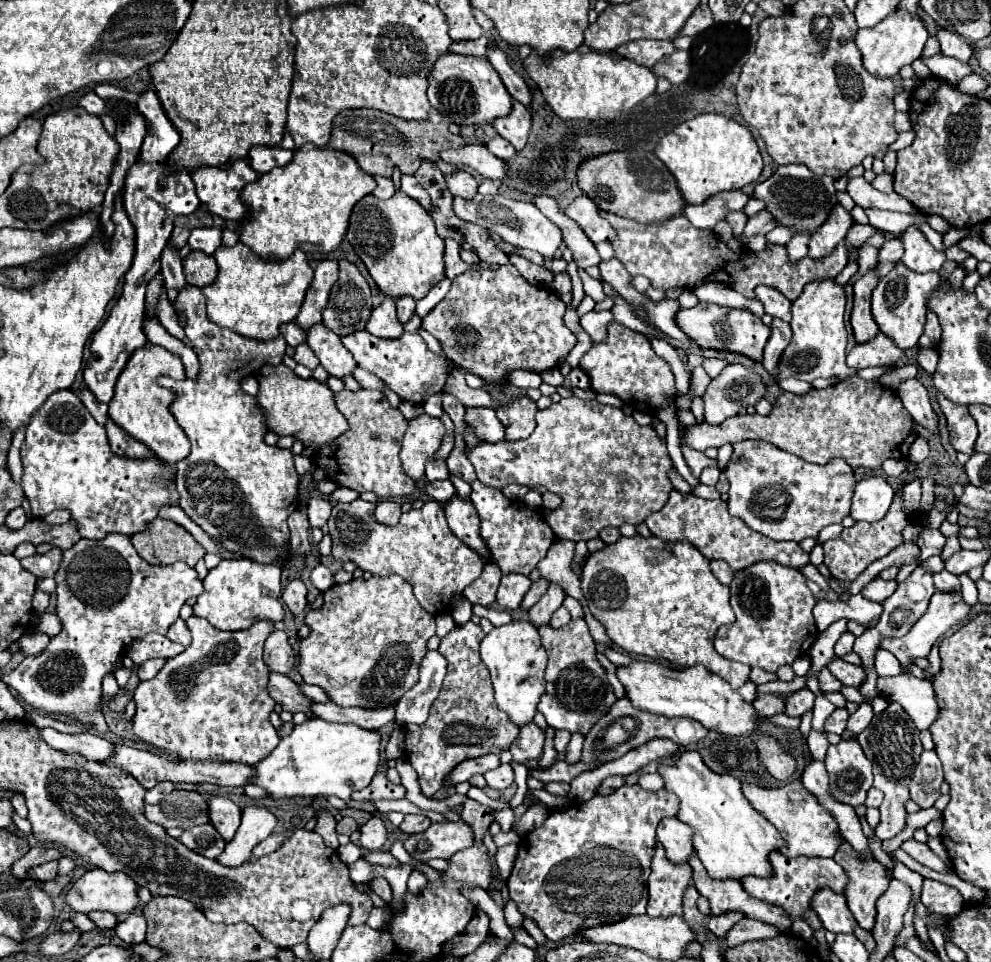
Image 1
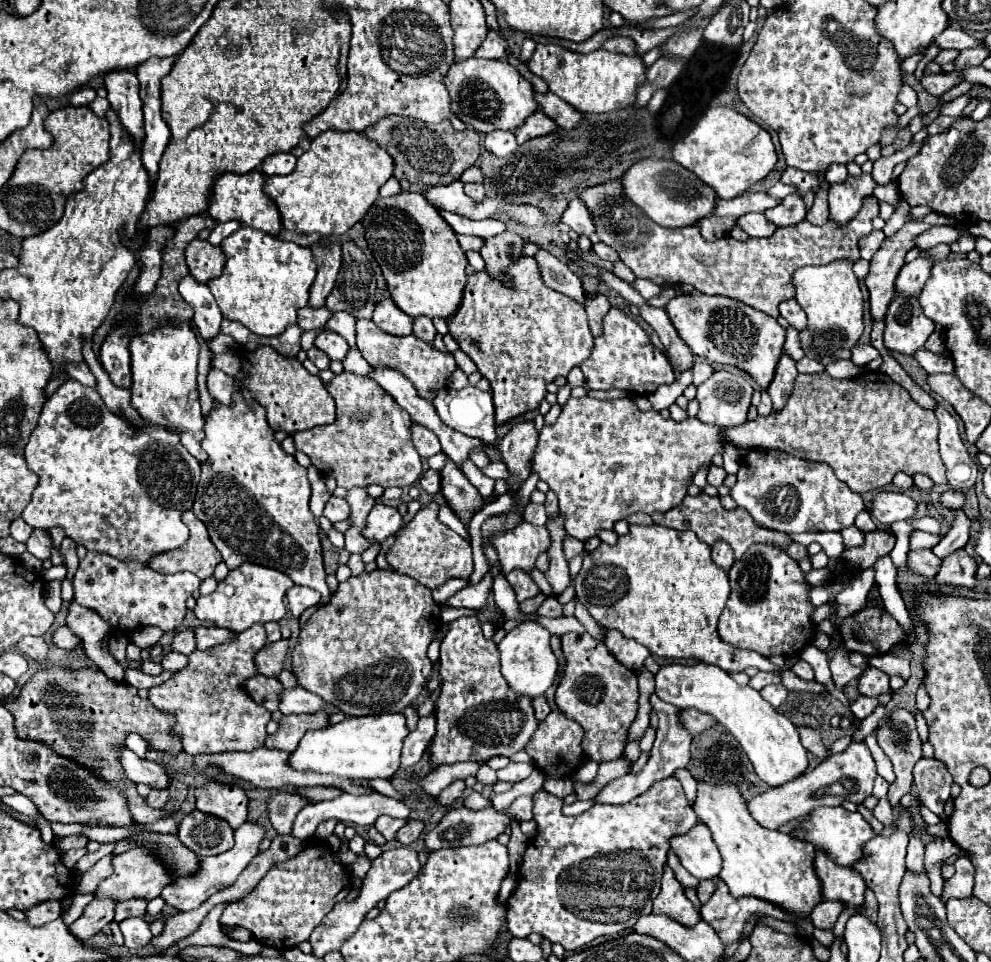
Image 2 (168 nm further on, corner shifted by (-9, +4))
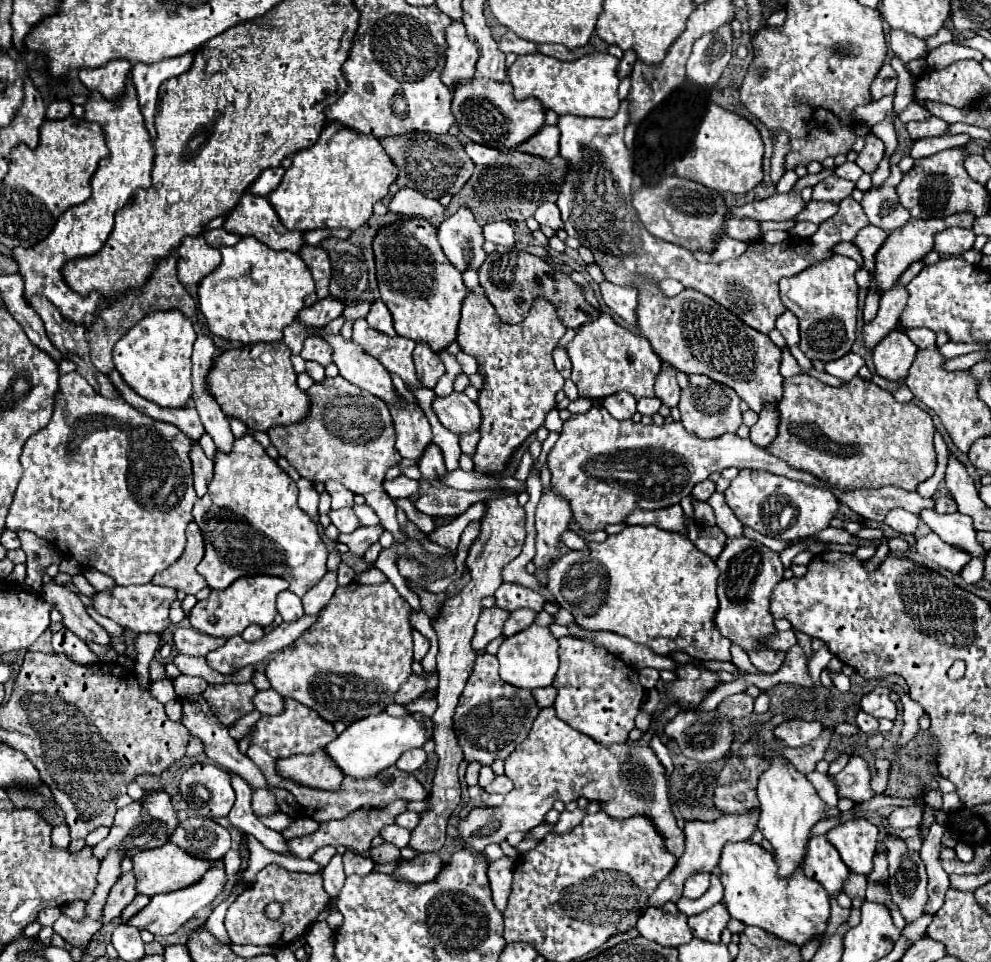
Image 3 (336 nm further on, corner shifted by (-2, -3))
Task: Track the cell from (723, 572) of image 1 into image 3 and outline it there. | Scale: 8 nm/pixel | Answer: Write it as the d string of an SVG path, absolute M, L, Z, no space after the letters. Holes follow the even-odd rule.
M688 520L686 530L688 530L688 538L692 540L692 544L698 546L698 550L706 552L712 560L718 558L726 542L726 534L718 526L700 526L694 520Z

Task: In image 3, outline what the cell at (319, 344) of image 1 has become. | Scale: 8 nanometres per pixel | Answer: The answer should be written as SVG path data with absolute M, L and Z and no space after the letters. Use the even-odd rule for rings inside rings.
M308 338L304 342L304 350L300 352L304 360L314 360L322 366L328 366L332 362L332 350L328 342L322 342L322 338Z

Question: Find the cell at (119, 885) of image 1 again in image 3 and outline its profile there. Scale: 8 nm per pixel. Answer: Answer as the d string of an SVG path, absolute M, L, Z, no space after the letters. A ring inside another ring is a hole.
M170 842L160 848L154 848L154 850L136 852L132 856L132 860L134 860L134 874L136 874L136 890L138 890L138 894L146 894L146 896L188 888L188 886L196 884L198 878L202 878L212 866L210 860L200 860Z

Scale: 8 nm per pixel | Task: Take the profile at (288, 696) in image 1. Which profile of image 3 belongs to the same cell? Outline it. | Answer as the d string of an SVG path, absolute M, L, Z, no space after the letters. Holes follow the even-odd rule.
M232 682L208 684L208 688L204 690L206 702L210 704L212 712L224 726L230 726L234 720L254 710L254 704L252 704L254 694L256 694L256 688L250 682L246 684L232 684Z

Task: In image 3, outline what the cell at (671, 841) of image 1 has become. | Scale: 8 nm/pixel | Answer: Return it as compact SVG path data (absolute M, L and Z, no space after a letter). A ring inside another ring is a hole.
M694 874L694 878L688 878L684 884L684 896L686 898L700 898L710 886L710 874Z

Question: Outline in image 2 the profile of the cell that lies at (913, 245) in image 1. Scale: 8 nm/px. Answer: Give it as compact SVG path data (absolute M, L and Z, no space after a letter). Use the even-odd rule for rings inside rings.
M919 255L915 261L905 263L899 271L897 281L895 281L897 291L903 295L919 295L921 287L929 279L935 263L937 263L937 259L933 259L929 255Z

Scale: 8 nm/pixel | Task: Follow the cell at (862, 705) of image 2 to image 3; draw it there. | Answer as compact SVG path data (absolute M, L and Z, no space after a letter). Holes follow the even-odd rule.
M858 710L858 714L856 714L856 724L858 724L858 728L860 728L862 732L866 732L866 734L872 734L872 732L878 730L878 720L876 720L874 716L862 712L862 710Z

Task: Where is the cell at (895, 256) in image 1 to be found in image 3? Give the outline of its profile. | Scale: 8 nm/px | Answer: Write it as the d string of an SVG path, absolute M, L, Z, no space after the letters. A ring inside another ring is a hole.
M948 228L942 234L938 234L934 250L940 254L962 254L964 250L970 250L974 246L974 232L968 228Z

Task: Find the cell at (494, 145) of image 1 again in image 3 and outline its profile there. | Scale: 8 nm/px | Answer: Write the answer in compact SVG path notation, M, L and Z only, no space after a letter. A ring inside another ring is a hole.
M468 142L468 144L464 146L464 150L466 150L466 154L472 158L472 162L474 162L474 164L480 164L480 166L486 166L486 164L496 162L498 156L502 154L502 152L494 150L494 148L486 148L486 146L474 144L474 142Z

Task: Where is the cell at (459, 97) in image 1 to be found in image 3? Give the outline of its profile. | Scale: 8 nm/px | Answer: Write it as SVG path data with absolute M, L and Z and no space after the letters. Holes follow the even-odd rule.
M474 78L474 82L466 82L454 92L452 114L456 116L456 126L464 132L472 142L496 148L496 150L514 150L528 138L532 138L544 126L544 106L534 100L518 102L512 96L512 86L504 82L490 82L486 78Z

